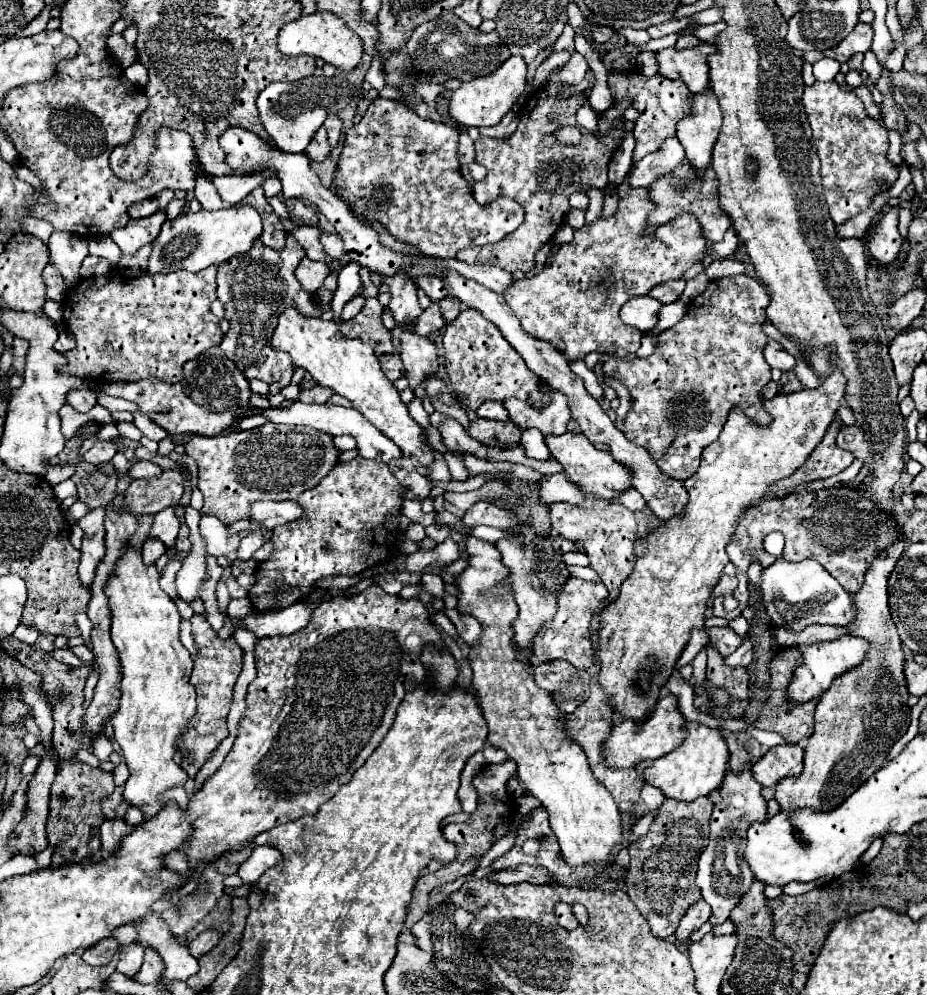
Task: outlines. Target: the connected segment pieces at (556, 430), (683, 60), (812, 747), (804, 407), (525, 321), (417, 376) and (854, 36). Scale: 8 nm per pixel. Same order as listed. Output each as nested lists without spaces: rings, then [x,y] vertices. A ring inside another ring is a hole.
[[[550,389],[550,401],[546,407],[532,407],[528,401],[520,399],[506,399],[504,407],[512,419],[514,425],[520,429],[536,427],[542,431],[542,435],[562,435],[568,431],[570,421],[570,409],[566,405],[566,397],[562,393],[556,393]]]
[[[698,43],[696,47],[676,49],[668,47],[656,51],[658,75],[668,79],[682,79],[692,93],[702,93],[708,87],[708,53],[714,53],[716,47],[710,43]]]
[[[902,535],[896,545],[890,545],[884,549],[880,555],[874,557],[872,565],[866,569],[864,575],[864,585],[862,589],[852,595],[854,607],[856,607],[856,617],[844,625],[844,627],[834,627],[834,625],[808,625],[800,633],[792,633],[788,629],[778,629],[776,631],[776,641],[780,645],[814,645],[820,641],[834,641],[840,639],[842,635],[854,635],[862,637],[870,643],[870,649],[856,669],[850,669],[848,673],[842,673],[832,681],[828,693],[824,693],[816,705],[816,725],[814,733],[808,739],[808,747],[804,751],[804,769],[798,777],[794,779],[782,779],[776,785],[776,801],[780,803],[782,811],[792,811],[792,809],[814,809],[814,811],[830,811],[836,809],[840,803],[846,801],[870,775],[874,775],[886,761],[888,751],[892,745],[906,733],[910,725],[910,707],[908,707],[908,689],[904,681],[904,653],[902,653],[902,641],[898,637],[896,625],[890,615],[888,607],[888,577],[896,567],[896,561],[900,559],[902,551],[906,545],[906,537]]]
[[[814,349],[810,355],[822,385],[818,389],[776,395],[766,401],[764,409],[774,417],[768,427],[756,425],[734,407],[718,441],[702,451],[698,471],[684,481],[690,495],[684,515],[672,517],[646,537],[636,539],[636,565],[624,581],[618,599],[602,609],[598,629],[598,681],[608,695],[610,707],[624,719],[640,723],[652,713],[670,671],[674,671],[690,639],[690,629],[704,627],[706,601],[728,563],[726,545],[736,529],[740,513],[764,497],[768,485],[790,477],[822,441],[830,421],[836,417],[846,379],[842,371],[830,363],[828,349]],[[640,671],[650,675],[648,691],[636,685]]]
[[[624,181],[618,187],[618,195],[620,195],[620,203],[618,203],[618,213],[614,217],[596,219],[594,223],[584,225],[580,231],[574,233],[572,243],[562,245],[558,249],[548,269],[540,271],[532,279],[516,281],[504,293],[504,299],[520,319],[522,329],[536,339],[552,343],[560,353],[566,355],[568,361],[584,359],[592,351],[600,353],[600,347],[604,351],[608,351],[610,347],[618,347],[628,353],[638,351],[642,333],[620,319],[618,315],[620,307],[634,295],[646,295],[654,285],[660,285],[670,279],[680,279],[688,267],[692,267],[706,255],[706,241],[700,233],[700,225],[694,215],[684,213],[672,223],[662,225],[656,233],[656,241],[650,241],[648,237],[642,237],[646,217],[654,209],[654,203],[648,199],[648,191],[632,189],[628,187],[628,181]]]
[[[406,323],[400,333],[402,343],[402,363],[406,367],[406,377],[410,381],[410,387],[416,387],[424,383],[426,375],[432,375],[438,371],[438,349],[434,341],[428,337],[418,335],[412,323]]]
[[[858,23],[856,29],[836,49],[828,49],[824,51],[824,55],[840,63],[846,63],[854,53],[866,53],[870,47],[872,47],[872,27],[866,23]]]

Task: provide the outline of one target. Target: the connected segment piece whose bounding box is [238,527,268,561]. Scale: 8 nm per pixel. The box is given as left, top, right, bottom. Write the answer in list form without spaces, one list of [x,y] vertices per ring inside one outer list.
[[[260,527],[260,529],[252,531],[248,537],[244,537],[244,539],[240,541],[240,547],[238,547],[238,559],[248,561],[248,559],[252,557],[252,553],[258,551],[258,549],[264,545],[264,533],[266,533],[266,531],[268,531],[266,527]]]

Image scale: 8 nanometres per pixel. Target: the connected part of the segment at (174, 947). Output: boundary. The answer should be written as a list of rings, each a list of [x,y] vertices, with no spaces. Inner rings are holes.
[[[150,911],[138,921],[138,941],[156,949],[166,963],[166,979],[188,979],[198,973],[198,961],[190,955],[188,947],[168,931],[168,925],[160,919],[160,913]]]

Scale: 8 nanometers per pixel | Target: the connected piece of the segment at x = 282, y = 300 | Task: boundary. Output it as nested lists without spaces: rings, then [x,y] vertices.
[[[292,233],[286,237],[286,247],[282,251],[268,249],[264,243],[256,241],[244,257],[232,257],[232,261],[224,261],[218,265],[218,299],[226,309],[226,319],[230,323],[230,331],[224,335],[220,349],[224,349],[226,357],[240,367],[248,381],[258,379],[264,383],[278,383],[280,387],[288,385],[292,379],[292,361],[282,361],[274,357],[272,351],[272,329],[276,329],[278,311],[288,305],[296,305],[304,317],[320,317],[322,309],[318,307],[312,293],[306,293],[298,283],[294,269],[306,257],[302,245],[294,239]]]

